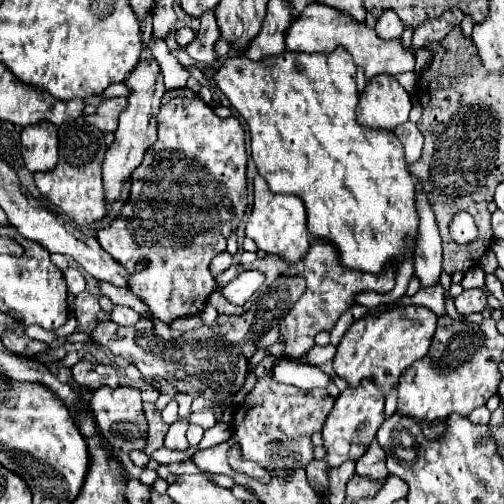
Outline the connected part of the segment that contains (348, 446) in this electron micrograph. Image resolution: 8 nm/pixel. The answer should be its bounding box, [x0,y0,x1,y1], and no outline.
[323,379,385,467]

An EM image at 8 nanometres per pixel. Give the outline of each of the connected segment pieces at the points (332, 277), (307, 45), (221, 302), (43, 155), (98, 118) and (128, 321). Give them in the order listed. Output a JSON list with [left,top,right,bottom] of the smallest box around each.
[[215,239,395,359],[285,3,415,77],[207,291,249,313],[21,123,57,171],[85,97,125,133],[111,305,139,325]]

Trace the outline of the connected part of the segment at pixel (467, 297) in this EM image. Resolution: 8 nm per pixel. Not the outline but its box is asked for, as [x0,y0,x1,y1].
[455,289,487,315]

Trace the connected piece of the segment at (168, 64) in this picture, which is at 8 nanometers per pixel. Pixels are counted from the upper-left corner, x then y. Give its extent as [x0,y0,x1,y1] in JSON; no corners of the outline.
[141,13,191,89]

